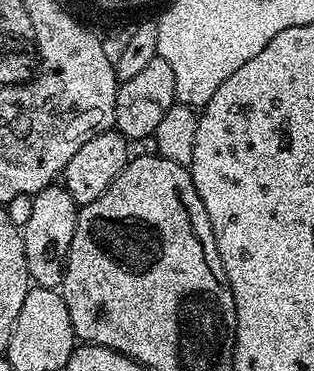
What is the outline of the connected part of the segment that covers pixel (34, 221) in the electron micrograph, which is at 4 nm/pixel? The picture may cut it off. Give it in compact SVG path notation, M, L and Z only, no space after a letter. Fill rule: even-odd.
M53 183L31 198L28 218L22 221L28 276L41 289L56 289L64 284L70 243L74 239L78 206L63 184Z

